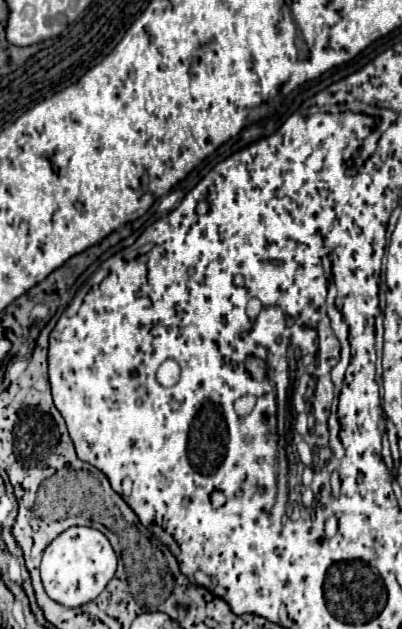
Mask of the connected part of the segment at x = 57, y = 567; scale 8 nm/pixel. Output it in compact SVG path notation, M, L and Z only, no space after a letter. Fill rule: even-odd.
M71 526L49 543L41 561L41 583L45 593L63 607L81 607L93 601L113 579L118 558L109 539L97 529Z

